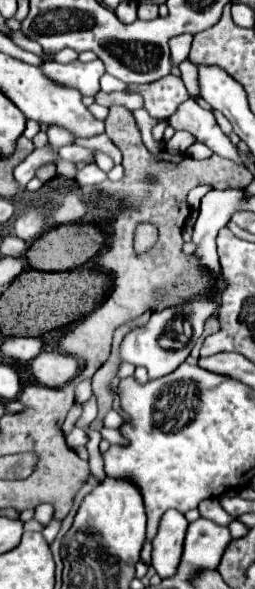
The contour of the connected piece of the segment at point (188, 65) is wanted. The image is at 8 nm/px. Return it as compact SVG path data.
M184 60L180 64L180 70L182 70L182 80L190 92L192 98L196 98L200 92L198 92L198 86L196 86L196 66L190 62L190 60Z

